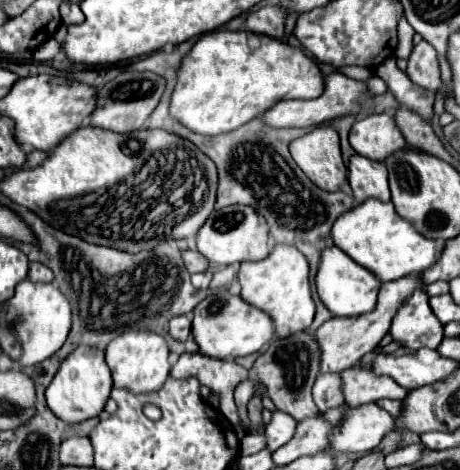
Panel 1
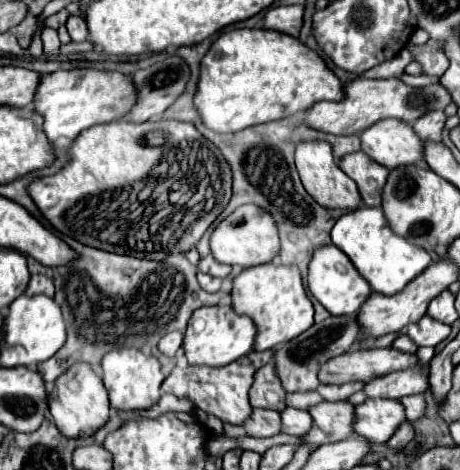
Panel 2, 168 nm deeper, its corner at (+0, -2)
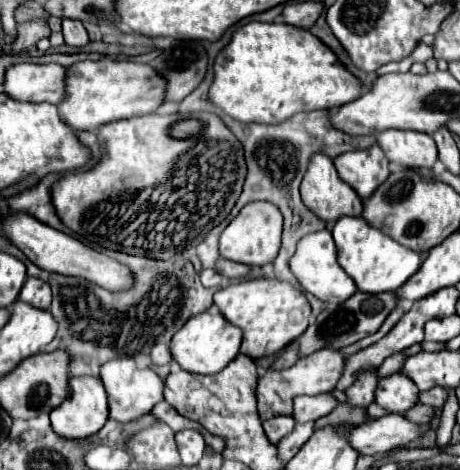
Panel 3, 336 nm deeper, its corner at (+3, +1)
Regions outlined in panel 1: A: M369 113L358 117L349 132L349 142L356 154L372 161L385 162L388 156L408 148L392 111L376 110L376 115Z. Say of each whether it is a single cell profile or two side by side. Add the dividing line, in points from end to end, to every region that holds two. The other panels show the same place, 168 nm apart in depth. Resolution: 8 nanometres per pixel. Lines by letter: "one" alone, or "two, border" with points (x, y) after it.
A: one

